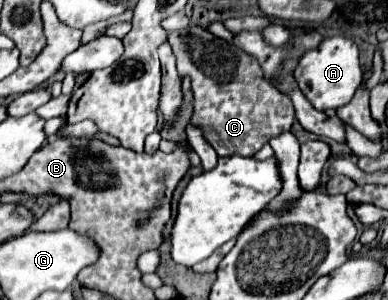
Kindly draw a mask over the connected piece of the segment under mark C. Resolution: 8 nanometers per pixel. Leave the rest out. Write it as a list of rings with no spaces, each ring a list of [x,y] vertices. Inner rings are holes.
[[[189,25],[169,33],[169,45],[177,57],[179,77],[191,79],[193,115],[189,125],[203,131],[203,137],[219,157],[255,155],[269,139],[291,129],[295,109],[291,99],[265,83],[259,63],[233,43],[215,37],[211,31]]]

